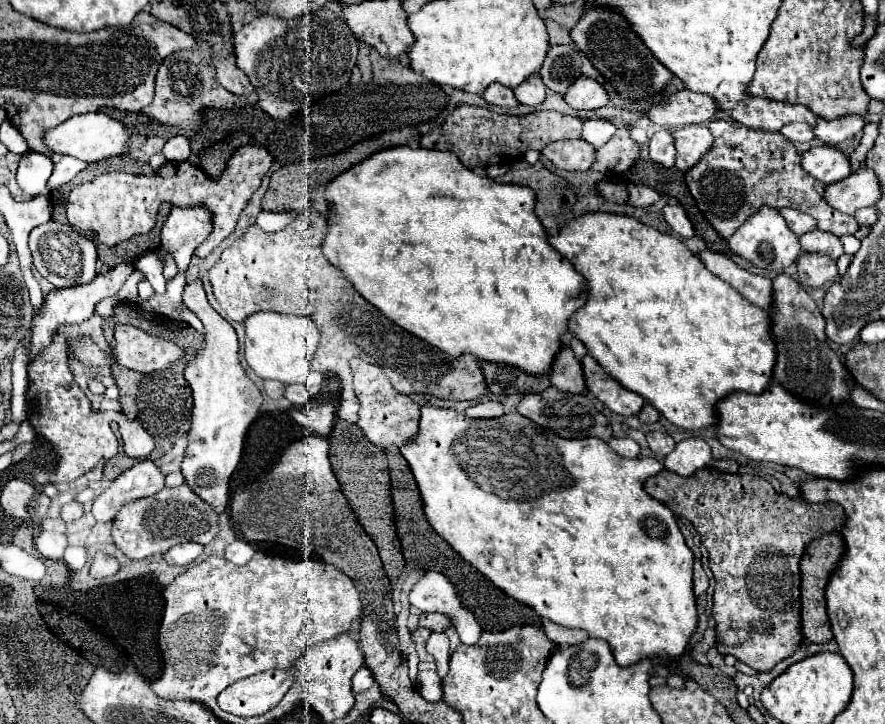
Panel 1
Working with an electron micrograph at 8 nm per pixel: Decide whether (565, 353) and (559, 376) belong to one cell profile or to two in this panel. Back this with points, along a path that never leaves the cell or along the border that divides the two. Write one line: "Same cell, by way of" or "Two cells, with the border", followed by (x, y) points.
Same cell, by way of (559, 365)

